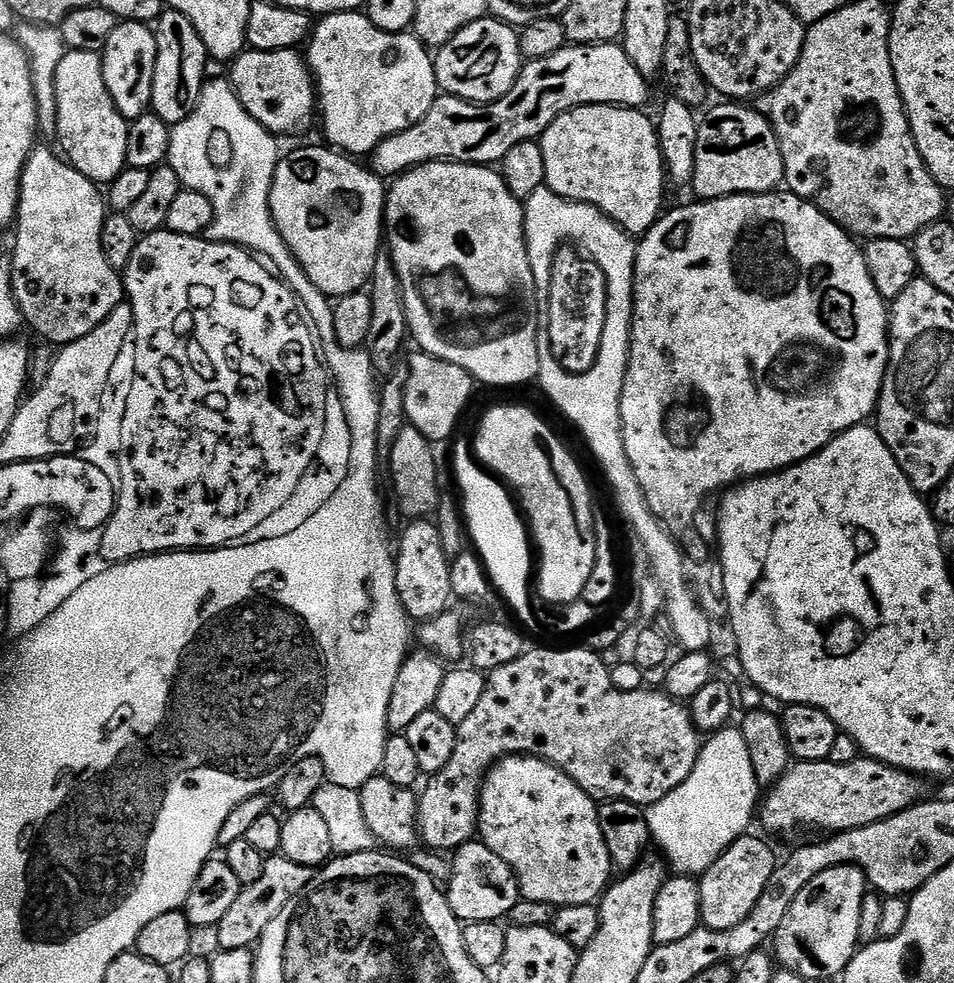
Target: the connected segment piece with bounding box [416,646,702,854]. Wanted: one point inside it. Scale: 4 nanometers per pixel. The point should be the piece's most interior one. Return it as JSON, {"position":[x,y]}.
{"position":[560,704]}

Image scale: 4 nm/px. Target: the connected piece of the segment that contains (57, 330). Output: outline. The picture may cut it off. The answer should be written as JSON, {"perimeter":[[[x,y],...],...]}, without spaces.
{"perimeter":[[[33,147],[20,175],[20,205],[16,207],[14,221],[16,245],[10,257],[12,297],[18,302],[18,310],[27,327],[29,324],[42,339],[49,340],[55,346],[63,346],[78,342],[78,338],[86,338],[86,334],[102,326],[113,310],[125,303],[126,293],[121,273],[114,271],[106,262],[106,254],[102,254],[106,200],[101,189],[48,148],[51,147]]]}

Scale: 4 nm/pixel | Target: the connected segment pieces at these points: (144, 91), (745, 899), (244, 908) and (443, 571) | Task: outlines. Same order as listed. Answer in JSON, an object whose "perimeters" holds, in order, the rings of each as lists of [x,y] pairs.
{"perimeters":[[[[126,20],[117,23],[114,34],[106,42],[102,53],[104,78],[114,106],[131,122],[144,115],[152,107],[152,87],[154,86],[154,66],[156,65],[156,34],[147,23]]],[[[752,835],[739,836],[699,877],[700,919],[703,927],[730,930],[730,926],[738,926],[738,922],[745,920],[750,910],[758,906],[762,890],[766,890],[766,882],[770,882],[770,874],[774,874],[778,856],[772,853],[766,841]]],[[[283,854],[265,859],[263,874],[258,881],[245,885],[237,901],[226,910],[222,922],[217,924],[221,951],[253,947],[265,932],[266,927],[285,909],[306,886],[310,886],[314,872],[311,867],[299,865]]],[[[426,518],[409,521],[396,546],[395,586],[400,604],[409,619],[416,622],[440,616],[451,604],[450,558],[442,550],[441,534],[433,521]]]]}

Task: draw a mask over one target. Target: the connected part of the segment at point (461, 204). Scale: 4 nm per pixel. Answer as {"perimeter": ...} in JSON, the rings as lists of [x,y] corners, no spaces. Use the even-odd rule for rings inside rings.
{"perimeter":[[[437,162],[435,164],[420,164],[416,168],[412,168],[409,172],[405,172],[403,176],[395,177],[391,181],[390,187],[386,192],[384,201],[384,231],[386,233],[386,252],[392,257],[394,262],[394,270],[398,274],[398,282],[400,283],[400,293],[404,299],[404,321],[408,324],[408,331],[411,339],[416,339],[416,344],[421,353],[426,356],[433,356],[439,360],[450,362],[454,366],[462,366],[462,370],[469,372],[473,381],[484,384],[493,384],[496,388],[512,388],[515,384],[533,383],[539,374],[538,360],[538,334],[537,334],[537,313],[534,282],[534,270],[530,270],[530,258],[528,257],[528,243],[524,237],[524,204],[510,194],[510,190],[506,186],[504,177],[500,175],[495,167],[485,166],[483,164],[453,164],[451,162]]]}

